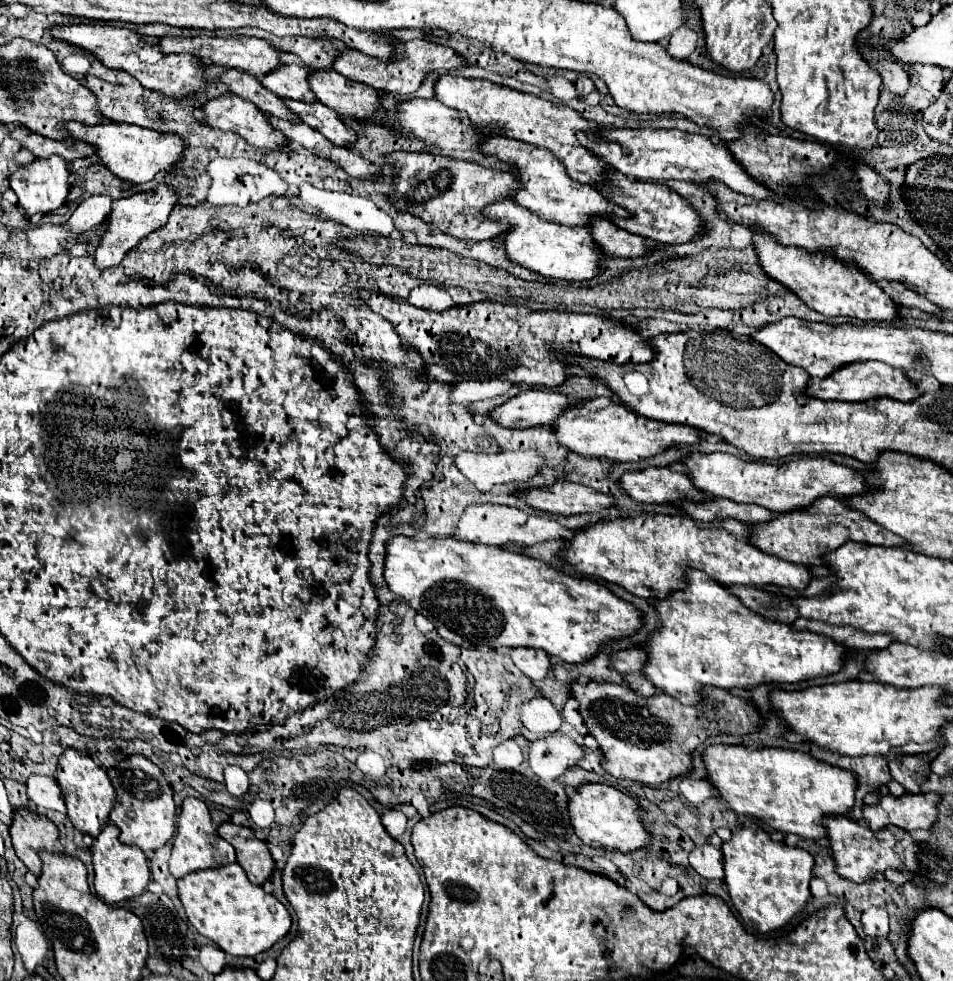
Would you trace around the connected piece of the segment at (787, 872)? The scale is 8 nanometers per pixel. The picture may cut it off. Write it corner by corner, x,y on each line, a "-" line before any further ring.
758,824
740,826
732,838
722,844
724,854
724,882
734,908
740,912
744,924
760,934
782,928
808,902
810,878
814,858
802,848
790,848
784,842
774,842

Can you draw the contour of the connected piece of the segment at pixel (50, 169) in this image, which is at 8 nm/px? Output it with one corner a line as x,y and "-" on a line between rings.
52,156
50,160
34,160
28,166
18,168
12,176
10,176
10,188
14,190
14,194
18,196
18,204
24,208
26,216
34,216
34,214
50,214
54,210
58,210
60,206
64,206
66,202
66,188
70,192
70,182
68,182
68,164
66,160
58,160
58,156

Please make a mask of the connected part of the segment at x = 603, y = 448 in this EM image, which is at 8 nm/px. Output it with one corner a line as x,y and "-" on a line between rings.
594,398
586,400
582,408
566,408
554,428
562,446
578,452
580,456
606,458
614,462
640,462
668,450
670,446
696,446
700,442
700,430
692,426
644,418
624,404
614,404
610,398

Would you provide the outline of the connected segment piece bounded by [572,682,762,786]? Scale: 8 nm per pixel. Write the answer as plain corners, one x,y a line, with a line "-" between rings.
588,682
572,684
572,696
580,702
578,712
588,726
590,736
594,736
604,752
604,768
620,780
632,780
646,786
660,786
672,778
686,776
692,772
692,752
710,736
716,734
752,734
762,728
762,718
758,712
748,710
748,702
740,696
730,694
720,688
704,688
706,700
698,706
684,706
668,694
654,694
650,698
636,694
626,684
606,684

